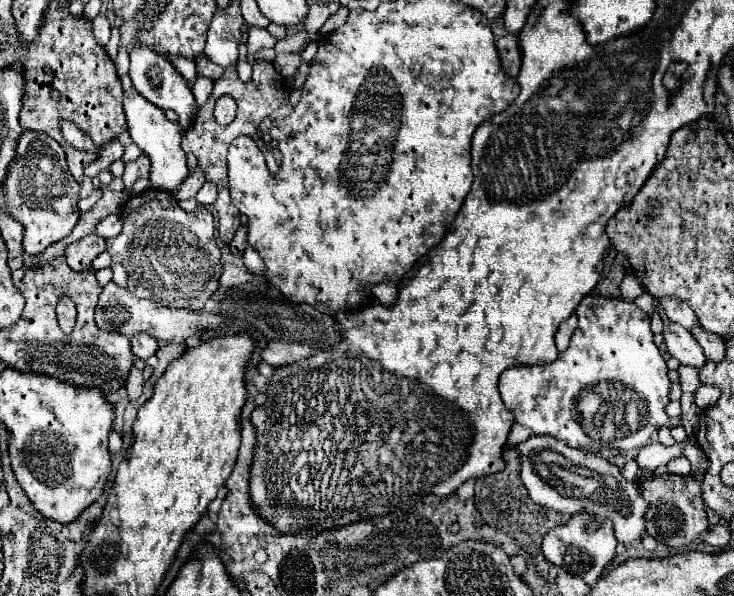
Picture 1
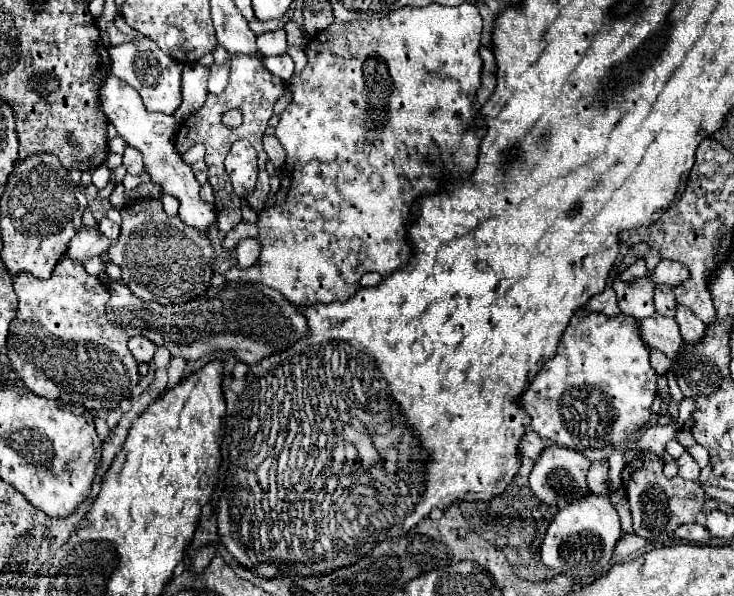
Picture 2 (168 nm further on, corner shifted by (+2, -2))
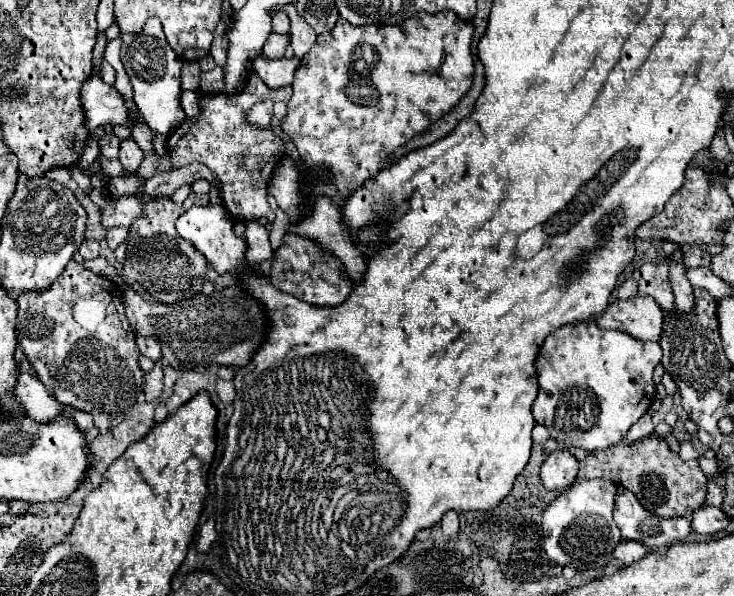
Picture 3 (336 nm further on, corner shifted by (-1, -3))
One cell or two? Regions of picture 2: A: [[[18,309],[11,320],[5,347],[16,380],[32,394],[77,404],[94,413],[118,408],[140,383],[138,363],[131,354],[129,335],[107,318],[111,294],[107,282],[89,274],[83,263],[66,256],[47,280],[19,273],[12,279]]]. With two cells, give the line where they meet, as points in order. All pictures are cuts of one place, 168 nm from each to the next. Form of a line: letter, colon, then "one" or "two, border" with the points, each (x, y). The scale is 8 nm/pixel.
A: one

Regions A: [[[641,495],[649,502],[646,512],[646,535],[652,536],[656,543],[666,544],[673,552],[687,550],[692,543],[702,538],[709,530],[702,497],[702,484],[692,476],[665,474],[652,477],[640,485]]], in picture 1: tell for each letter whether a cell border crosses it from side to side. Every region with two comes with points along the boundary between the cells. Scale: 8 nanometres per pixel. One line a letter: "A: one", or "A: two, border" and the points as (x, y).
A: one

